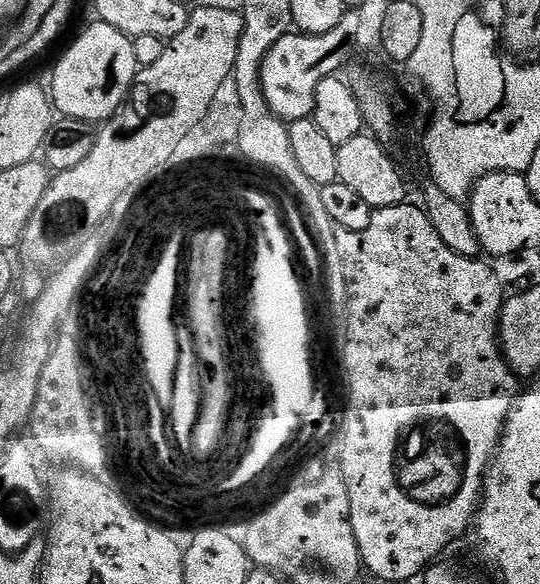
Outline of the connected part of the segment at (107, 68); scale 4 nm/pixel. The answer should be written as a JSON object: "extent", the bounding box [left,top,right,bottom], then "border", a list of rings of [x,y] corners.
{"extent":[49,19,139,126],"border":[[[96,19],[67,49],[51,72],[49,95],[60,117],[83,120],[92,126],[102,125],[123,105],[127,93],[135,85],[139,63],[135,57],[135,42],[121,30]]]}

